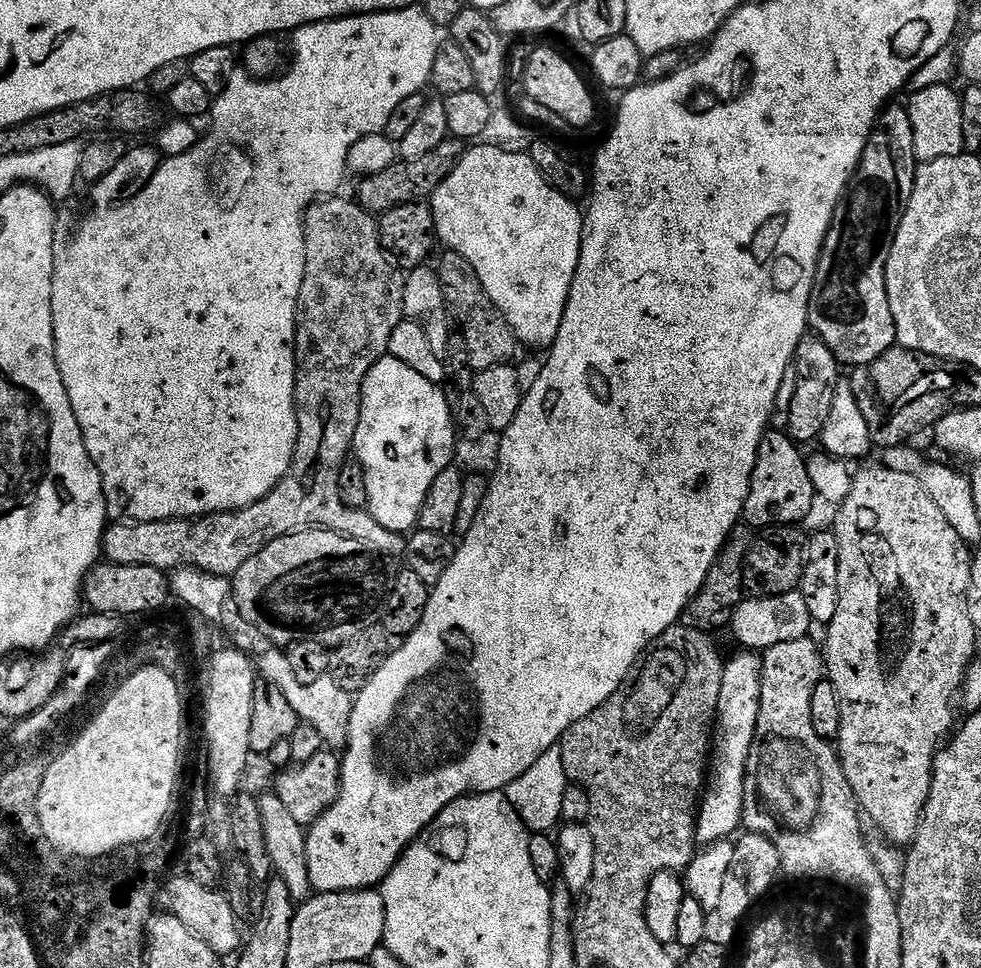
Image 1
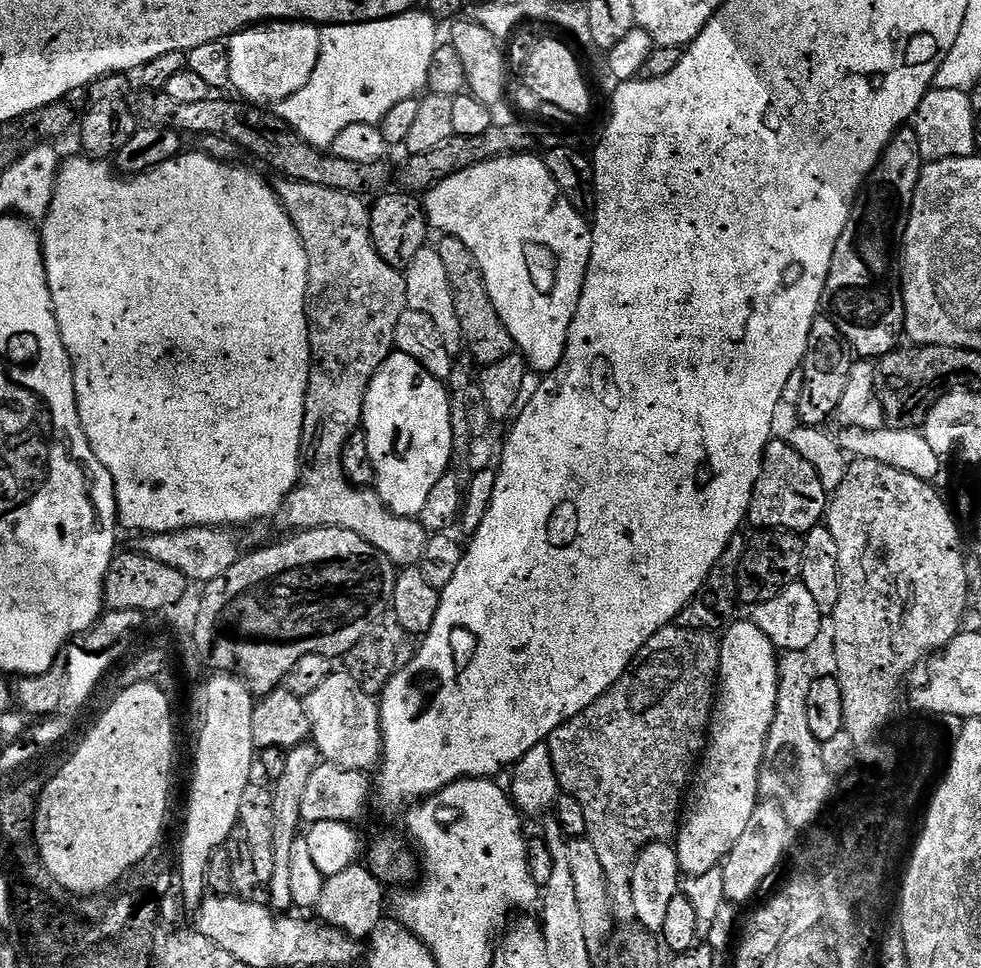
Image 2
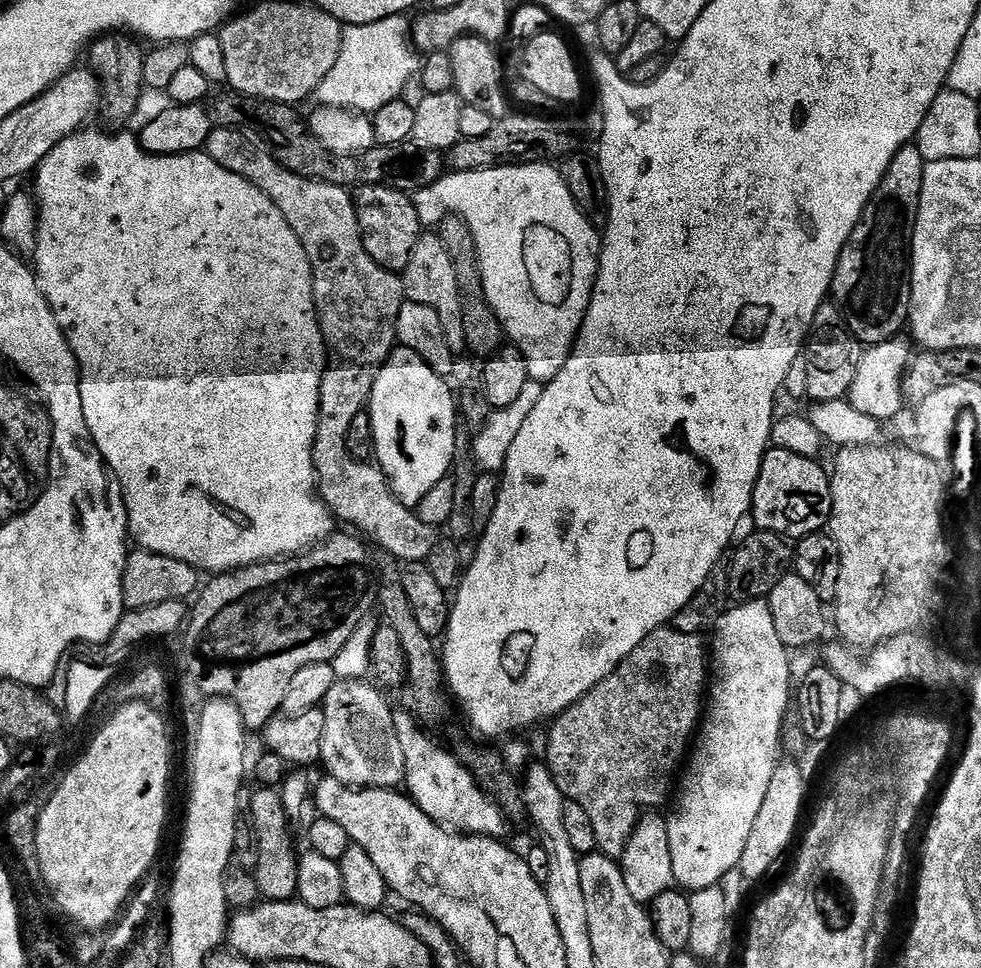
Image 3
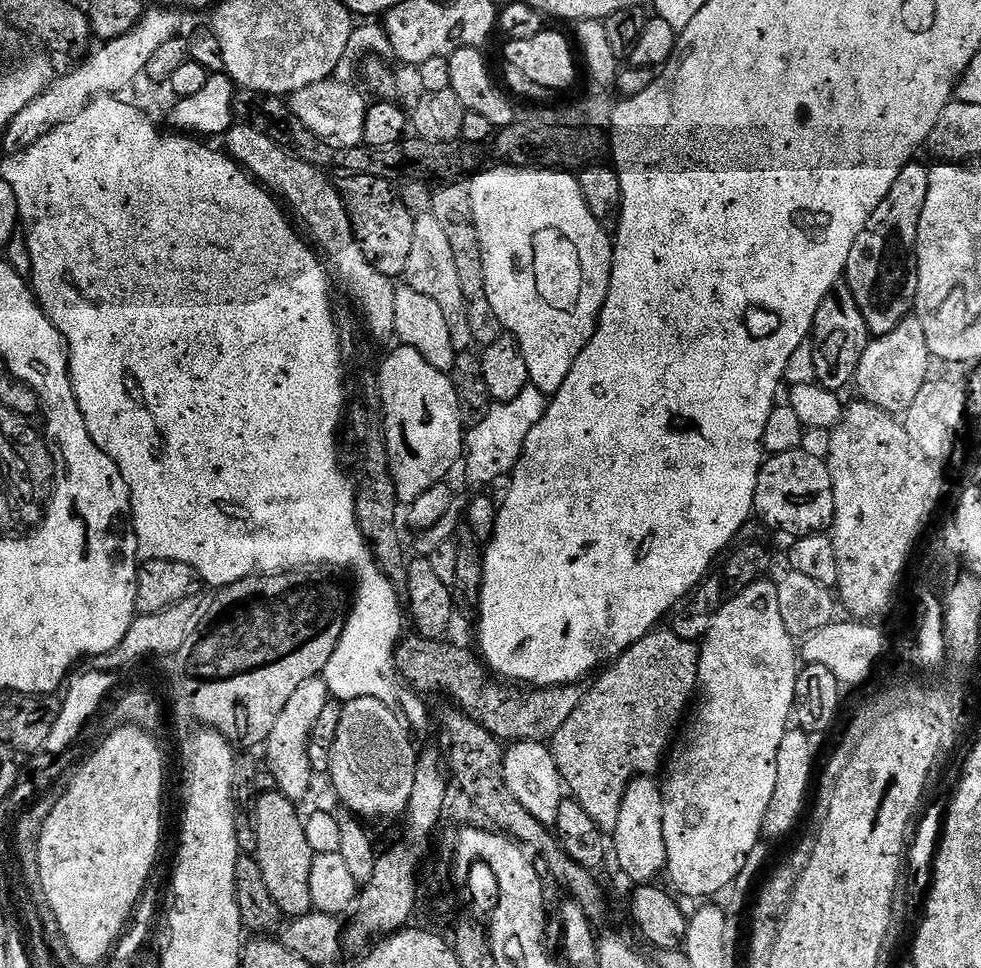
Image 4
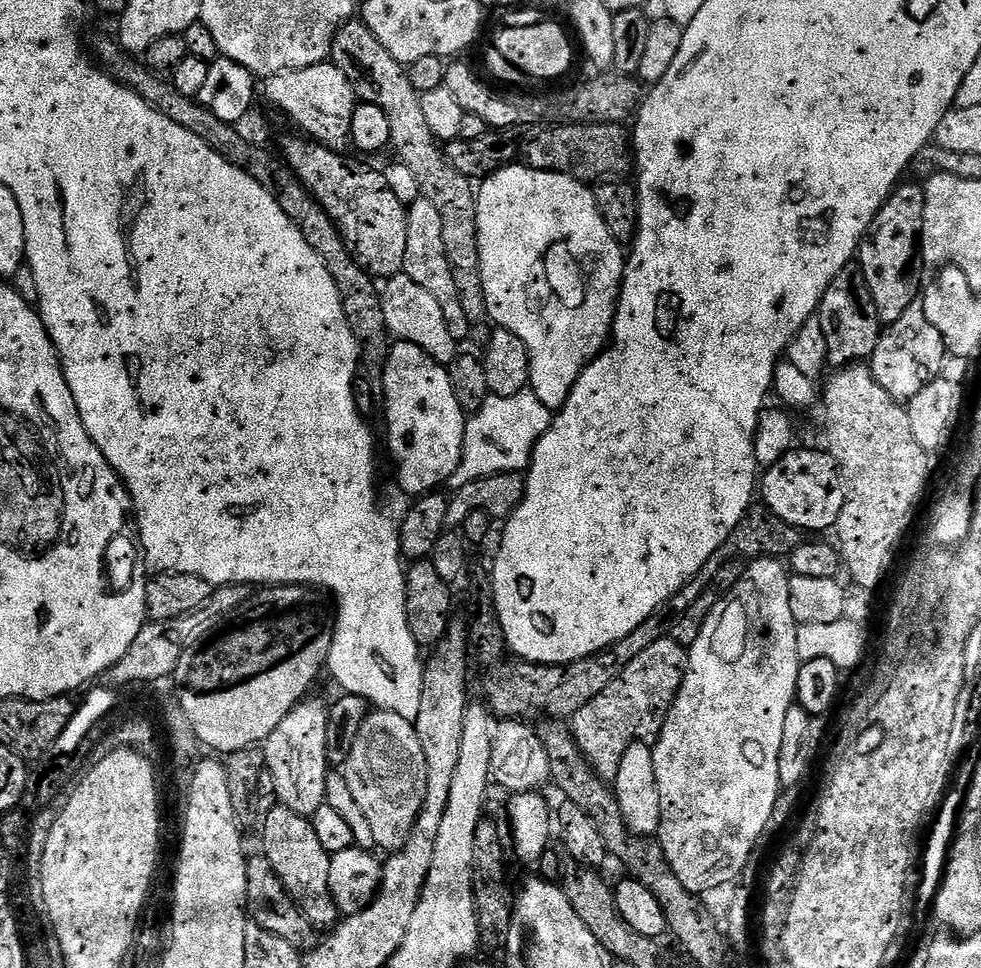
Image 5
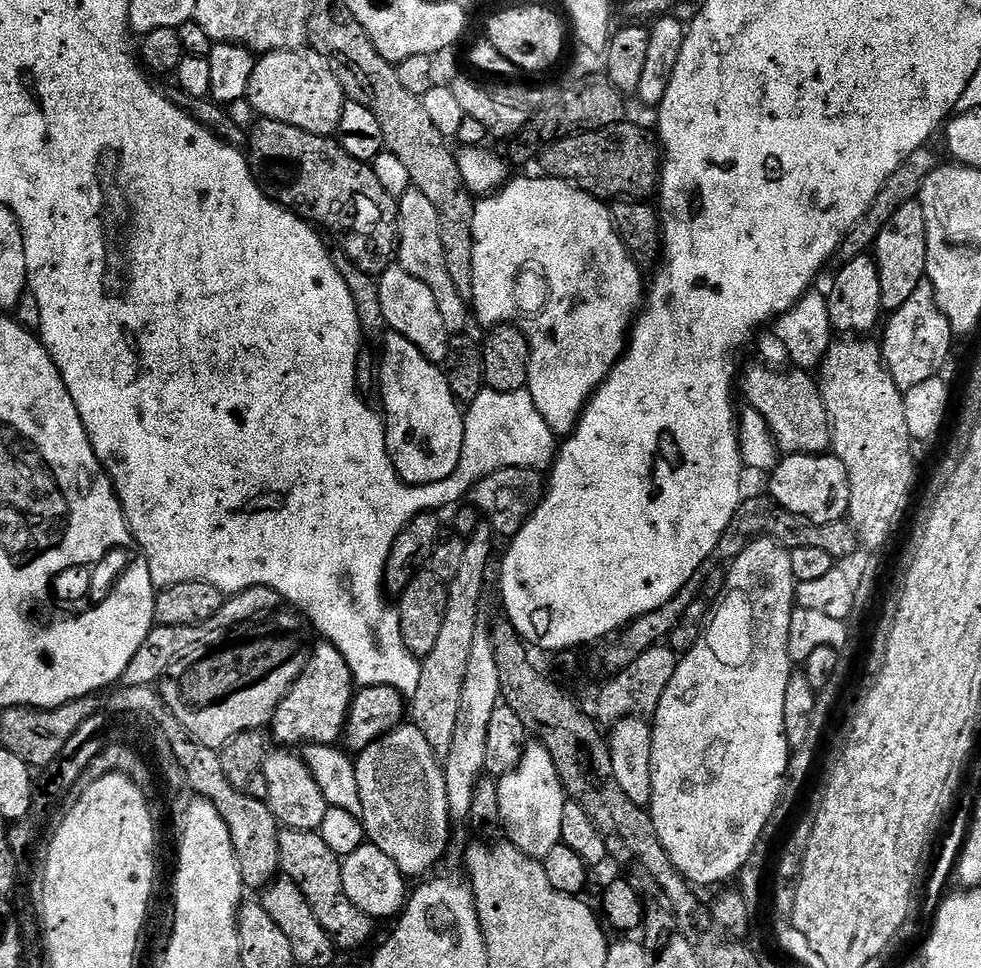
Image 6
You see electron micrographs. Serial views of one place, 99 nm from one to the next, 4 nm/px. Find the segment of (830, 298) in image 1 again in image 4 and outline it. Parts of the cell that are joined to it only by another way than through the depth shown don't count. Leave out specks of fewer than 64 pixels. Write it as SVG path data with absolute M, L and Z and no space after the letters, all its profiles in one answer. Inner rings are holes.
M909 162L894 178L890 194L882 198L878 210L870 214L870 222L862 226L862 234L854 238L850 258L844 267L846 283L866 318L866 326L873 337L885 336L894 330L907 316L913 315L918 294L918 262L916 239L918 222L922 218L922 206L926 206L926 194L930 191L929 165Z

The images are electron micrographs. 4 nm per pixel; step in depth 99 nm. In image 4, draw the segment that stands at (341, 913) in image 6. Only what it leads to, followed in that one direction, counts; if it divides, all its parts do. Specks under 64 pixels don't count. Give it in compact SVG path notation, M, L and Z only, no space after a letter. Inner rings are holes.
M280 791L262 793L257 798L257 838L256 861L262 870L262 880L270 890L270 896L278 902L285 917L305 916L313 911L310 896L310 872L317 853L312 851L310 838L306 838L306 820L297 805Z

